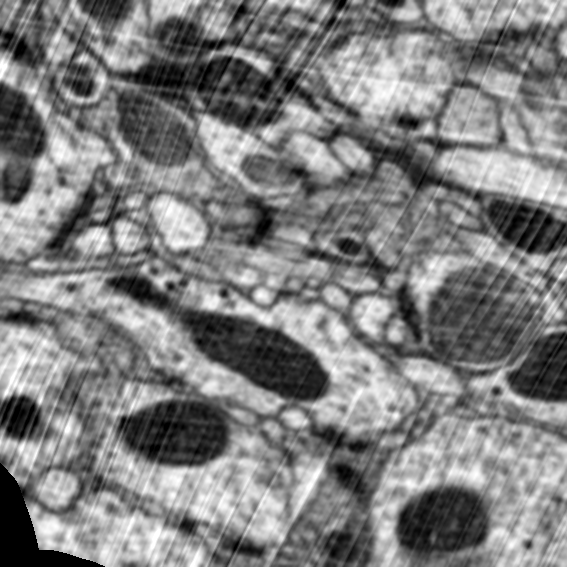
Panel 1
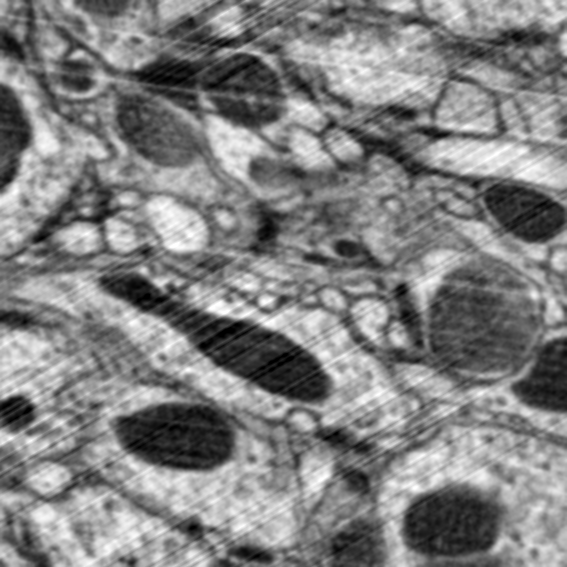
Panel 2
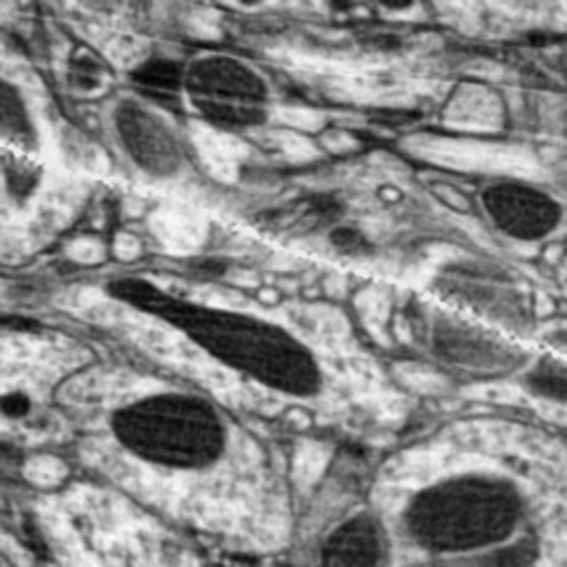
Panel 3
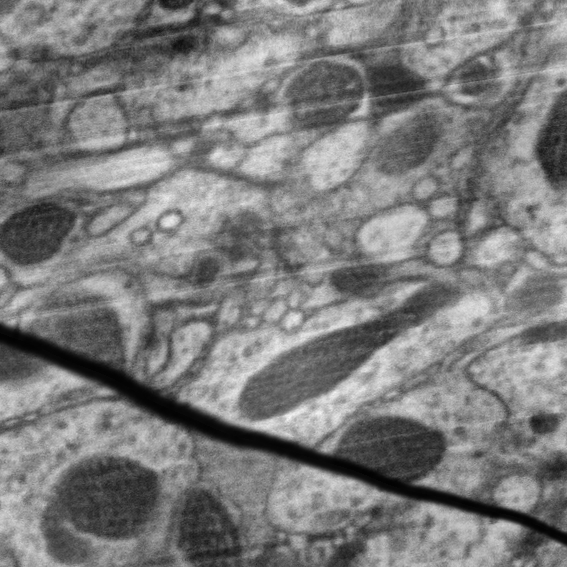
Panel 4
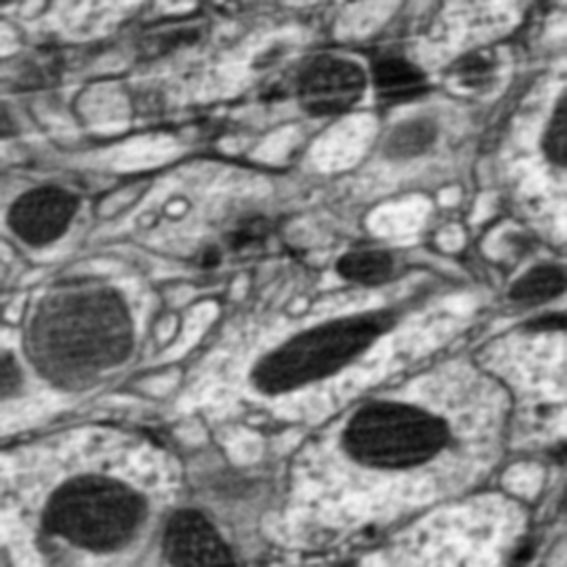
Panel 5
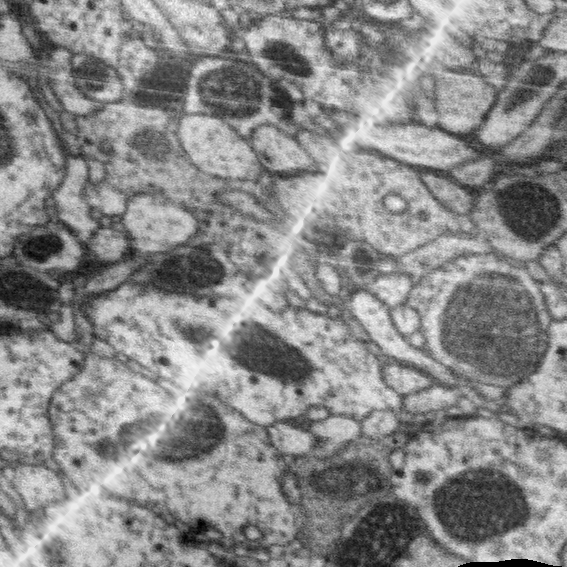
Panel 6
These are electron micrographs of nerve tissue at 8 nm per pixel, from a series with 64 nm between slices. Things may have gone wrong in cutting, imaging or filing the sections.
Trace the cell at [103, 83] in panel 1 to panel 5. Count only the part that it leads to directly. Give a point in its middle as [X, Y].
[470, 75]

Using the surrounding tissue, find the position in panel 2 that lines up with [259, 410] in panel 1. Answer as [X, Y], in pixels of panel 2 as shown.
[266, 414]

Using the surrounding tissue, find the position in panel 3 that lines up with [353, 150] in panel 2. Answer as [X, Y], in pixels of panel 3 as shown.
[353, 146]

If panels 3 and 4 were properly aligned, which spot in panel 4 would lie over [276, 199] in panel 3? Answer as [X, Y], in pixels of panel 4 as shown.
[276, 215]

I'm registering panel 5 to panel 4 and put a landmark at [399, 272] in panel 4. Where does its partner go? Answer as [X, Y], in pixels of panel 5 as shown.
[404, 259]

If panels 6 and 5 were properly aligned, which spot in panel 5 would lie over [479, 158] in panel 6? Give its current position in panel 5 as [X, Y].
[92, 163]

